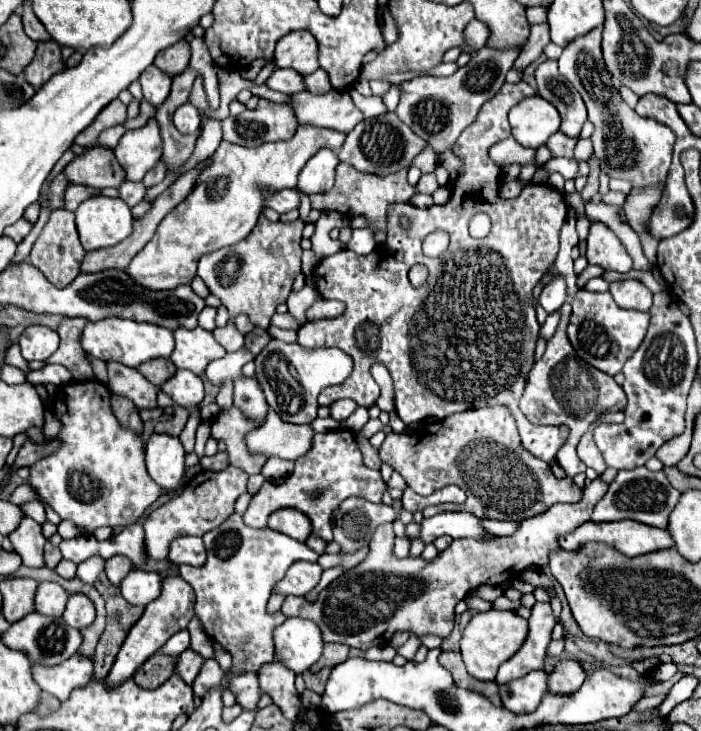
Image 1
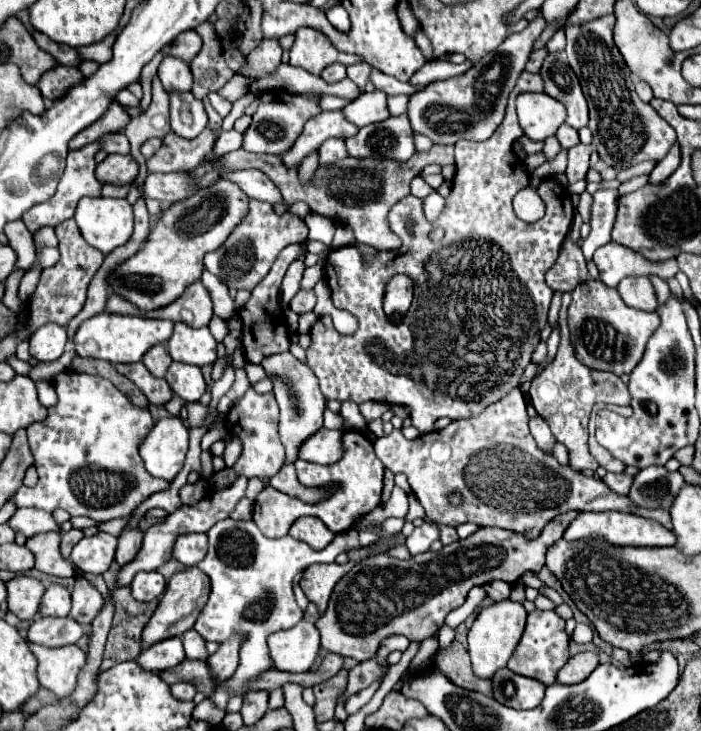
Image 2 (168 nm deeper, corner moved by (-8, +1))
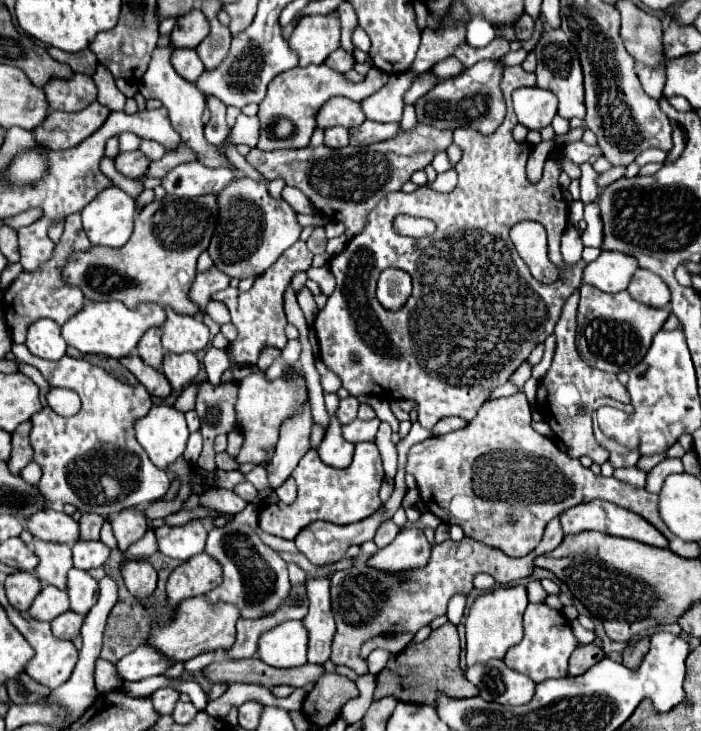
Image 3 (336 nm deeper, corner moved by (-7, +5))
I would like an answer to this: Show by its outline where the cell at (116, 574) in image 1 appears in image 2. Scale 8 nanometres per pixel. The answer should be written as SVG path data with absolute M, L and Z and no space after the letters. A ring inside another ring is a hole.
M132 527L122 529L122 533L118 535L118 549L116 549L118 565L124 565L126 561L132 561L136 557L136 553L142 547L142 537L144 533L140 529L132 529Z

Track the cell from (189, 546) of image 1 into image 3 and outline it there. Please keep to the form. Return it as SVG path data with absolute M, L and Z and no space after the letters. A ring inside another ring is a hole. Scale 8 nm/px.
M189 521L181 527L159 527L155 529L159 551L167 557L187 561L195 555L199 555L205 549L207 539L207 527L201 521Z

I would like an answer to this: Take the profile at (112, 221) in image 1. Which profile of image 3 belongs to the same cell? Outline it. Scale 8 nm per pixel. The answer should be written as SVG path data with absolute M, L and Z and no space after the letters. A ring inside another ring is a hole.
M107 187L85 205L81 219L91 245L123 247L133 233L135 199L117 187Z

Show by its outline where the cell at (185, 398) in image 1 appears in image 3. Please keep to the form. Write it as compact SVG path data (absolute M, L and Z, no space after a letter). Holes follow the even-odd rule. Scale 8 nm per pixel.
M167 353L163 359L163 373L169 379L171 387L175 391L181 391L185 385L189 385L197 377L199 361L193 353L181 353L181 355Z

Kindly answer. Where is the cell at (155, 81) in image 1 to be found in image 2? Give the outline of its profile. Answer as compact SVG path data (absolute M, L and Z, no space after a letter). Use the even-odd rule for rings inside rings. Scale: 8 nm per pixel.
M164 57L160 63L158 75L166 91L190 91L192 89L192 71L186 61L178 57Z

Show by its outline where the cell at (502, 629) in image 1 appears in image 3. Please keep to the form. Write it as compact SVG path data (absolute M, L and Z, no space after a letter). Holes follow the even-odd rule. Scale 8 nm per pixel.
M523 585L493 589L475 599L465 629L467 629L467 665L487 663L491 659L503 659L509 647L517 645L523 637L523 613L527 607L527 591Z

